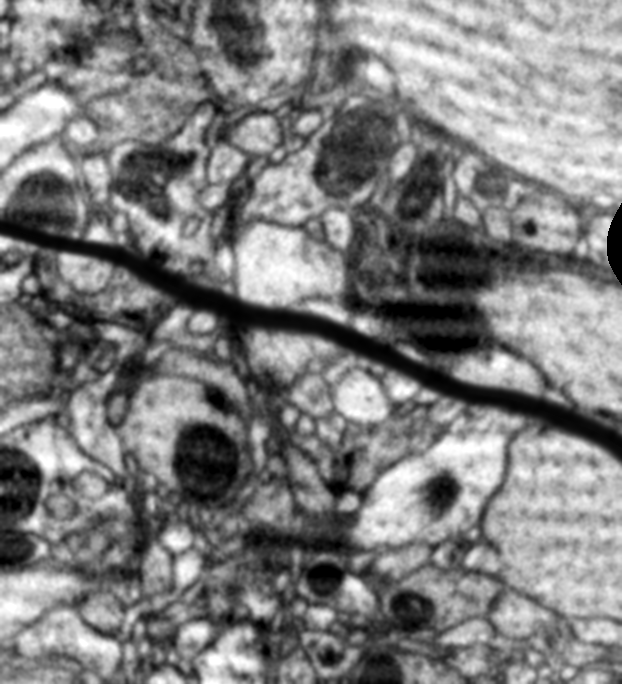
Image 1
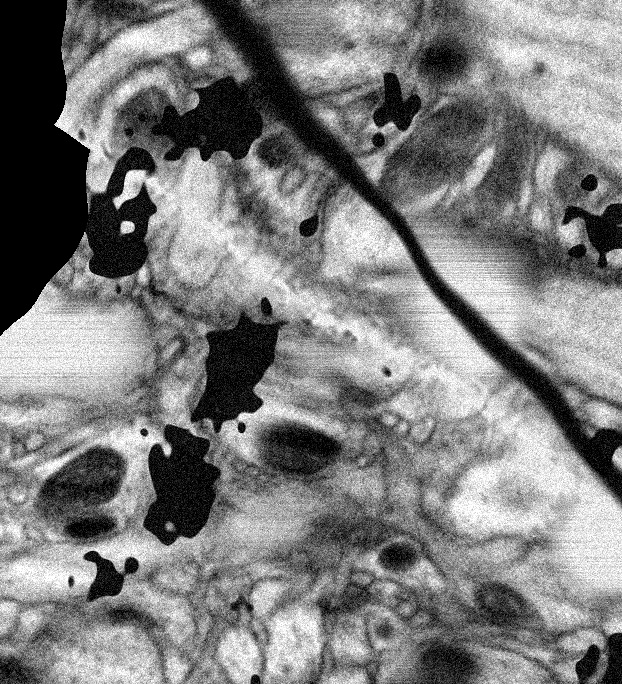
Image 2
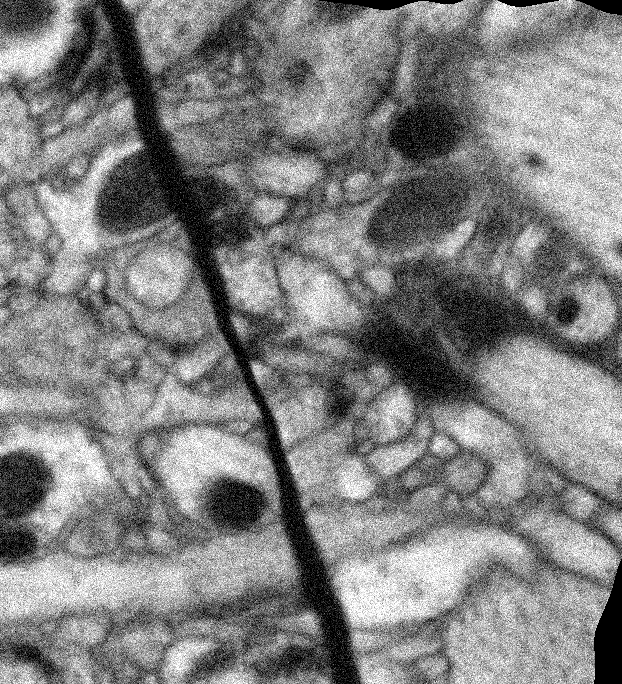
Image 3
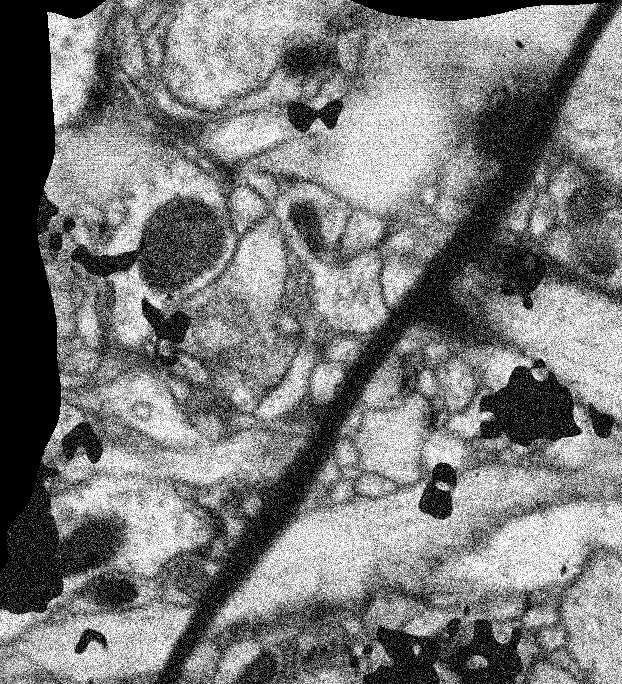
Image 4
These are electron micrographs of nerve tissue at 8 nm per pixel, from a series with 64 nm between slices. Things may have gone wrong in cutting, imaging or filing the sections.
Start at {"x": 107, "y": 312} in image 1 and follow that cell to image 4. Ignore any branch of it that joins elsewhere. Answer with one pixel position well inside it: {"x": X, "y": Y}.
{"x": 255, "y": 279}

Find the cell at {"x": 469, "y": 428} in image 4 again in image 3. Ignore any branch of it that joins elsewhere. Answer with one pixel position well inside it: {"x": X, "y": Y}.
{"x": 388, "y": 462}

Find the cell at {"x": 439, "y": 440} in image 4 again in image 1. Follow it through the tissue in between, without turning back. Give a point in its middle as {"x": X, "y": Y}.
{"x": 361, "y": 399}

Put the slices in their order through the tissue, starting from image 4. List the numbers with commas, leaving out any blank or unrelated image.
4, 3, 2, 1

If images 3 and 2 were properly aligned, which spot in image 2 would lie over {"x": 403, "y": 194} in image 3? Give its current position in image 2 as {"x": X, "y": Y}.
{"x": 424, "y": 133}

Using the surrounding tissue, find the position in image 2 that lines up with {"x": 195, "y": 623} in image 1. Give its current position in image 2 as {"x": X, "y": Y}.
{"x": 267, "y": 582}

